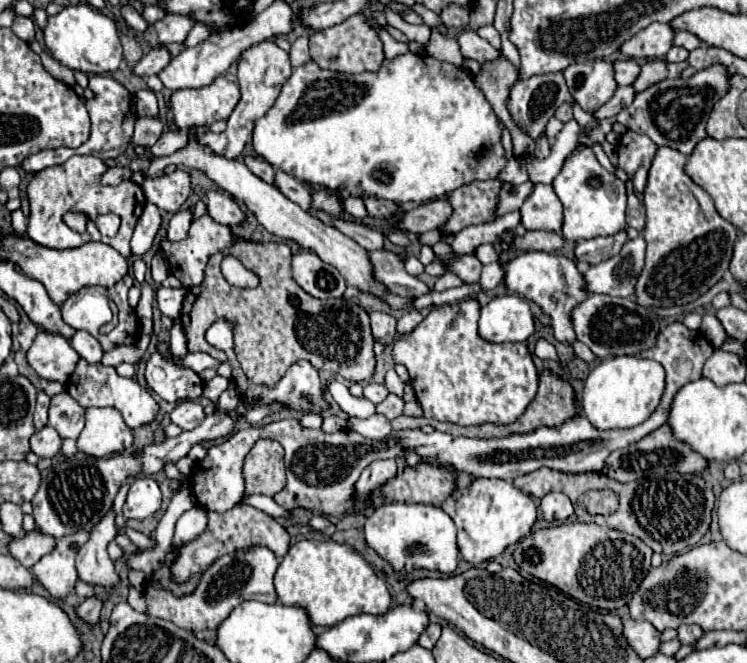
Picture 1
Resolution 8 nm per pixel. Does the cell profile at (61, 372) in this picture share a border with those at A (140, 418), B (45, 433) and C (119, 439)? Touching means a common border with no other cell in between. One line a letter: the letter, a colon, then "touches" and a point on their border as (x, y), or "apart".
A: touches (73, 371)
B: apart
C: apart

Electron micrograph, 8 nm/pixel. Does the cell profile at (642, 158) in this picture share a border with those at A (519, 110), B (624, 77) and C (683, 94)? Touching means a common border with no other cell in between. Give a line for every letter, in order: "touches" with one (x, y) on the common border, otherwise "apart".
A: apart
B: apart
C: touches (644, 134)

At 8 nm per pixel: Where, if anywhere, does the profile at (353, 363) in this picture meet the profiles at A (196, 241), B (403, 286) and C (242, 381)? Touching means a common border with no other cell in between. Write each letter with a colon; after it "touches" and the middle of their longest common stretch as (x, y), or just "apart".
A: touches (208, 262)
B: apart
C: touches (263, 383)

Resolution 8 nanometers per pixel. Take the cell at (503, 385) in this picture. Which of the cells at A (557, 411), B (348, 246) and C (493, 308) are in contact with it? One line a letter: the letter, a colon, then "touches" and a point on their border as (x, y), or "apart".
A: touches (487, 421)
B: touches (451, 304)
C: touches (488, 340)

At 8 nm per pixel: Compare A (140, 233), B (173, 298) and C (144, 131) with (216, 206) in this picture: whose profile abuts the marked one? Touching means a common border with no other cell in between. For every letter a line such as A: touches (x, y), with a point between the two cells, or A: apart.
A: apart
B: apart
C: apart

